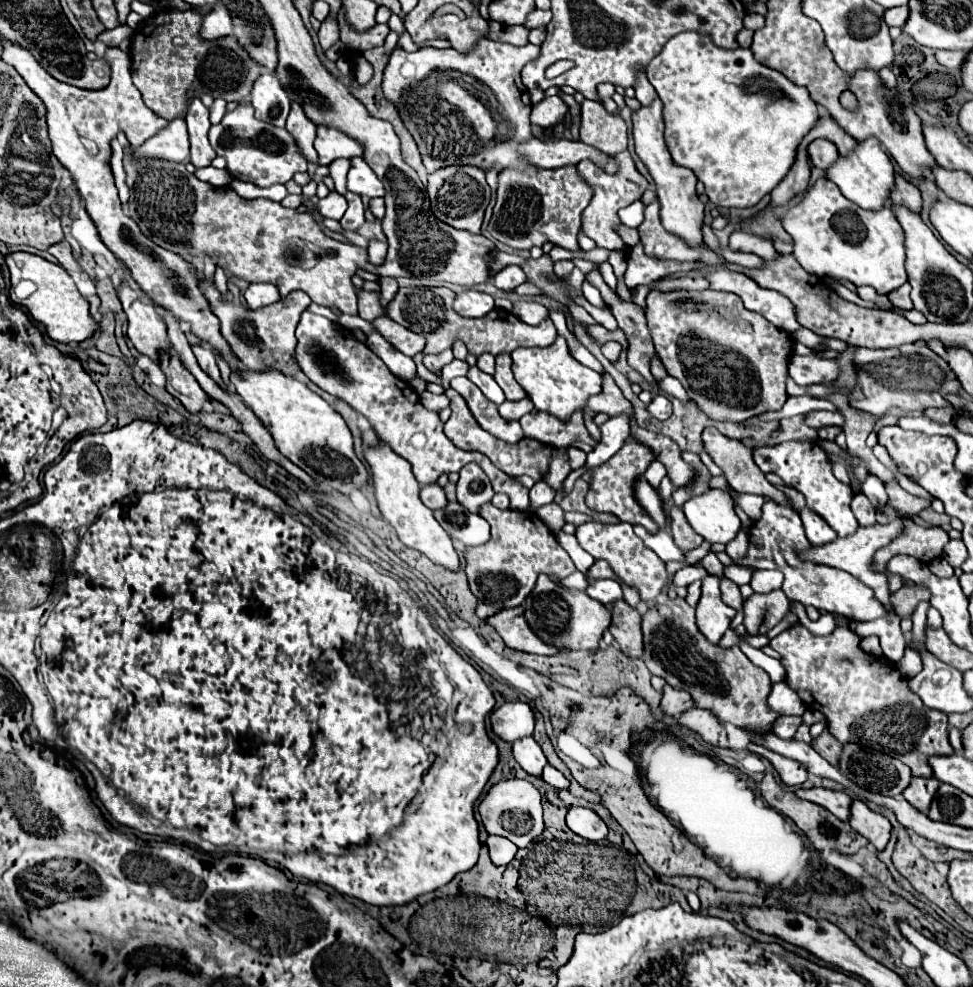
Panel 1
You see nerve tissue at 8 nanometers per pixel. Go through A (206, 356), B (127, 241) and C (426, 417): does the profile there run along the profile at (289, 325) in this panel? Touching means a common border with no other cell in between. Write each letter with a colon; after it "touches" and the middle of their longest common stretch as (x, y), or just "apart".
A: apart
B: touches (219, 322)
C: touches (297, 340)

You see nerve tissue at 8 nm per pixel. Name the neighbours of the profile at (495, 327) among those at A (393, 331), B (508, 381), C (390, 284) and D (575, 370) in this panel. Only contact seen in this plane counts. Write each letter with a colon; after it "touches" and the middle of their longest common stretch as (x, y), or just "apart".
A: touches (409, 329)
B: touches (503, 352)
C: touches (393, 296)
D: touches (534, 346)

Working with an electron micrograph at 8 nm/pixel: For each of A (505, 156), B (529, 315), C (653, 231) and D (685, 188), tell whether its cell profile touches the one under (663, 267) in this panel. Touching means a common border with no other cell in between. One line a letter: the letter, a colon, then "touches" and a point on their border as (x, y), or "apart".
A: apart
B: apart
C: touches (661, 258)
D: apart

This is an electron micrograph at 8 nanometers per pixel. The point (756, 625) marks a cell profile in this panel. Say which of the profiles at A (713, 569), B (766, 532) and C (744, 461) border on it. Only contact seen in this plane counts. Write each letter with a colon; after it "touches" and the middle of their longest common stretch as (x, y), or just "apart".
A: apart
B: touches (785, 594)
C: apart

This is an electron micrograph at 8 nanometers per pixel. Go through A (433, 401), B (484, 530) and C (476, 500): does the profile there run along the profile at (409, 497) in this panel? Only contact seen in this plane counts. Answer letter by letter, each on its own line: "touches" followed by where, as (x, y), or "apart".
A: apart
B: touches (442, 526)
C: apart

